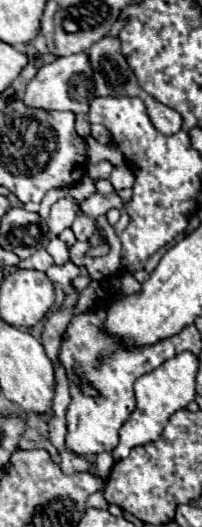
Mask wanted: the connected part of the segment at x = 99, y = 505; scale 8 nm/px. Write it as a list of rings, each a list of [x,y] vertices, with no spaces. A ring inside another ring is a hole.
[[[107,480],[104,481],[103,487],[95,492],[93,495],[89,496],[86,502],[87,508],[97,508],[97,509],[108,509],[108,503],[104,498],[103,491],[105,489],[105,486],[107,485]]]

